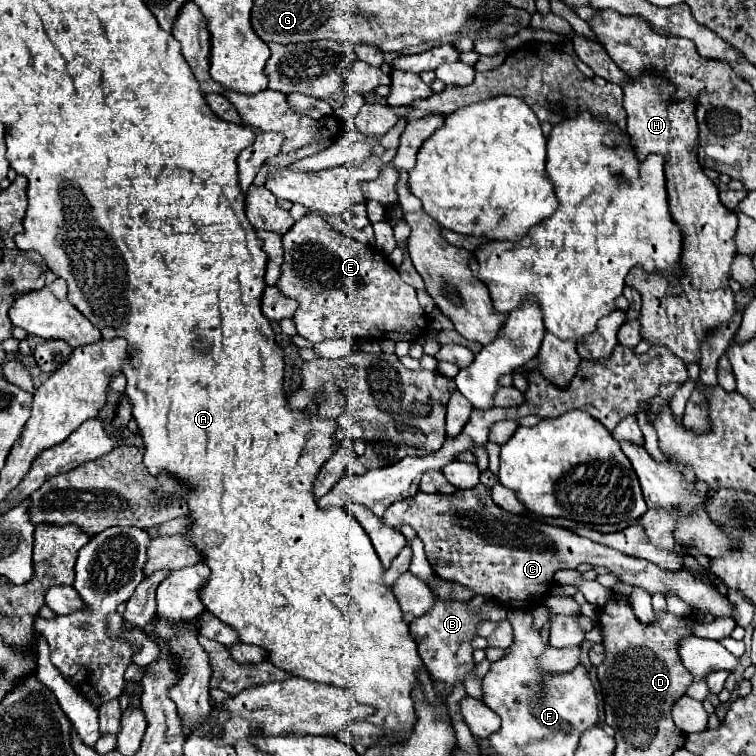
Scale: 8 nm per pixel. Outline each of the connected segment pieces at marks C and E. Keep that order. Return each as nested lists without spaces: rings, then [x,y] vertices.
[[[483,484],[471,490],[459,490],[455,494],[419,492],[415,498],[395,502],[391,508],[387,508],[383,522],[391,528],[409,524],[423,540],[427,558],[439,578],[459,582],[471,588],[475,594],[489,596],[507,608],[527,612],[535,610],[547,598],[553,586],[553,574],[557,570],[591,564],[593,568],[607,568],[621,582],[639,586],[649,594],[675,594],[693,610],[733,618],[733,604],[729,598],[711,582],[705,582],[699,574],[687,568],[681,568],[679,572],[665,572],[657,564],[621,554],[565,528],[533,522],[529,518],[499,510],[499,506],[495,506],[491,500],[489,488]]]
[[[307,214],[283,236],[283,258],[285,262],[281,266],[281,278],[277,286],[285,296],[299,302],[293,322],[303,338],[311,342],[323,342],[329,338],[389,338],[393,342],[417,342],[423,336],[427,328],[427,314],[417,302],[415,288],[405,284],[389,260],[373,246],[361,244],[351,236],[333,230],[321,216]]]

